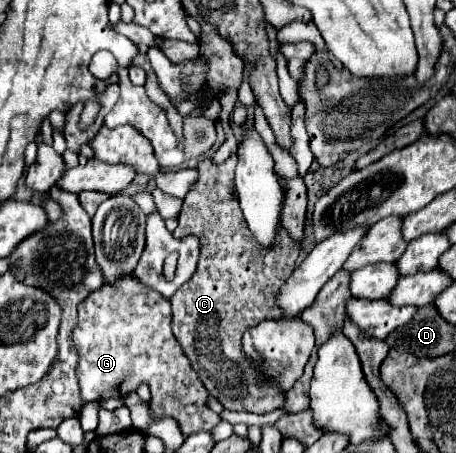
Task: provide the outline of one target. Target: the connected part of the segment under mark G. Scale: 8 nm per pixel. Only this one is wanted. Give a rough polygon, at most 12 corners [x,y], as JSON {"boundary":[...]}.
{"boundary":[[133,273],[81,301],[85,403],[145,383],[185,437],[221,421],[171,333]]}

